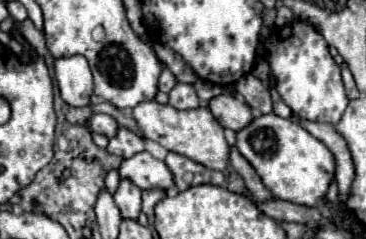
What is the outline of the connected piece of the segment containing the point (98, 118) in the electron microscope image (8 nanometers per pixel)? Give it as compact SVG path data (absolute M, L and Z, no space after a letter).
M93 114L91 130L97 132L97 134L103 134L107 138L113 138L117 134L117 130L119 130L119 124L107 114Z

